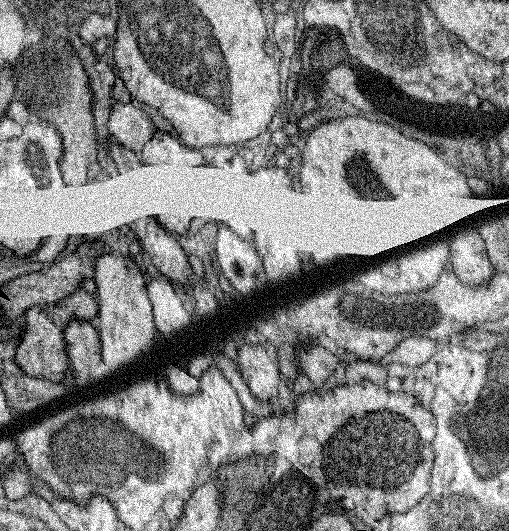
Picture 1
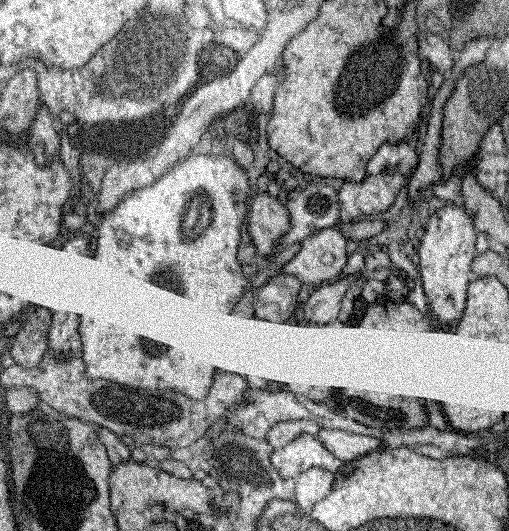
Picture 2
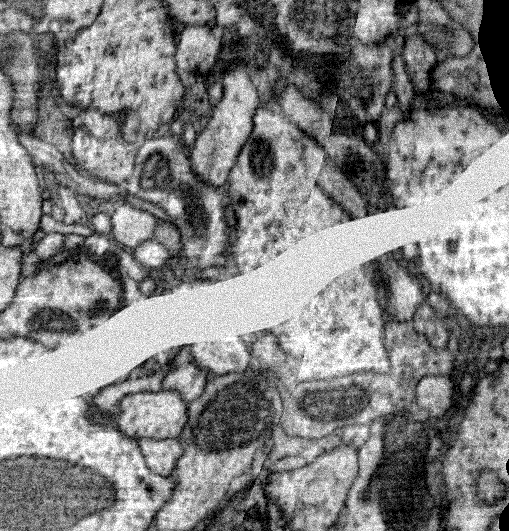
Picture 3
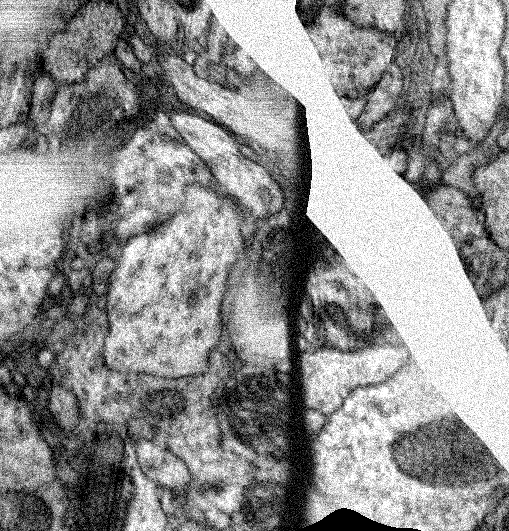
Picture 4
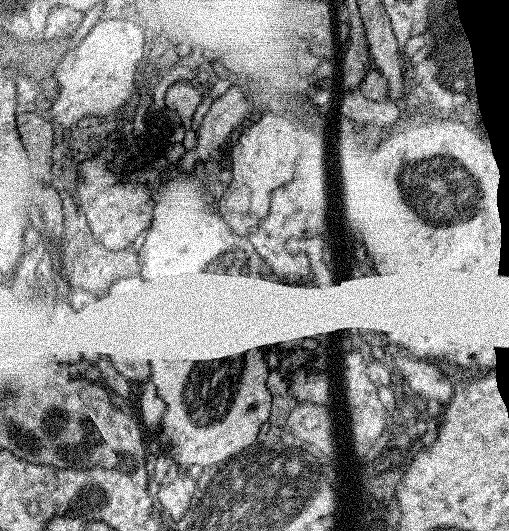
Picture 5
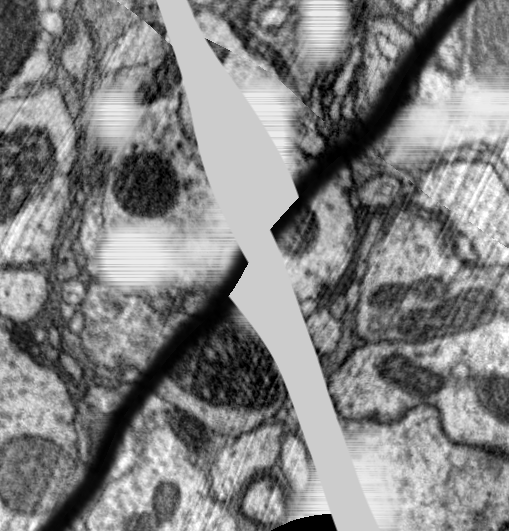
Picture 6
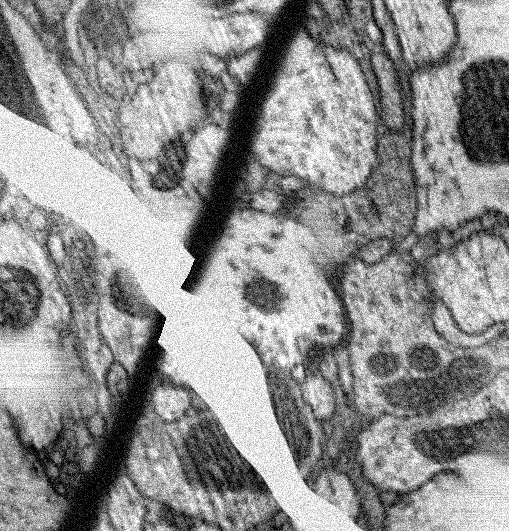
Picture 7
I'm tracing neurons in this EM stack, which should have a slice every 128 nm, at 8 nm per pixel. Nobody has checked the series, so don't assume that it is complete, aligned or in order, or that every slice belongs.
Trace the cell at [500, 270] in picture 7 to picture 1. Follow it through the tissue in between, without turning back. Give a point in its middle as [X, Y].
[42, 354]

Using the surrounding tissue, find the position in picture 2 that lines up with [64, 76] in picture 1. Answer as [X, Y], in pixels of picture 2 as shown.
[483, 108]

